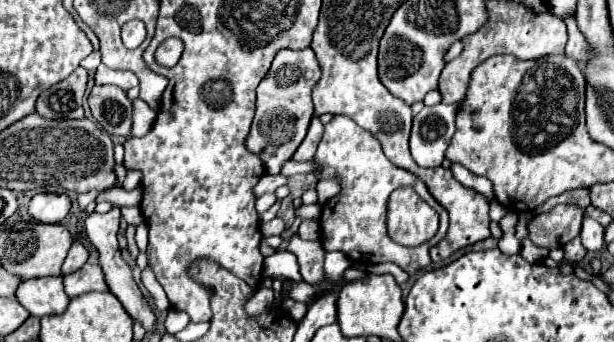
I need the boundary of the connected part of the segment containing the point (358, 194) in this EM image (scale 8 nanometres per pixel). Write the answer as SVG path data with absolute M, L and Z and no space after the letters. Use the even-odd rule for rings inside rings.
M334 115L332 121L324 127L324 137L314 155L314 163L318 165L318 173L316 173L318 179L338 179L340 183L340 193L322 207L320 225L322 225L322 245L326 251L336 251L336 249L344 251L352 261L356 261L356 265L364 265L364 267L392 261L408 275L414 275L416 271L432 263L430 247L434 247L440 239L446 237L448 213L426 191L426 185L422 183L420 177L412 175L402 167L396 167L394 163L390 163L390 159L386 159L380 143L372 133L358 127L346 115ZM398 187L416 189L418 195L440 213L438 237L418 247L402 247L390 239L386 229L386 205L388 205L390 193Z

